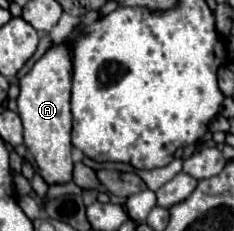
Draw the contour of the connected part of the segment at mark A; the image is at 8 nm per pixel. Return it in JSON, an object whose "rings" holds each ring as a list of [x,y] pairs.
{"rings":[[[68,43],[54,45],[46,51],[42,59],[20,79],[18,95],[18,115],[24,125],[24,145],[34,155],[38,173],[48,185],[64,185],[72,181],[72,145],[70,145],[70,73],[72,59]]]}

